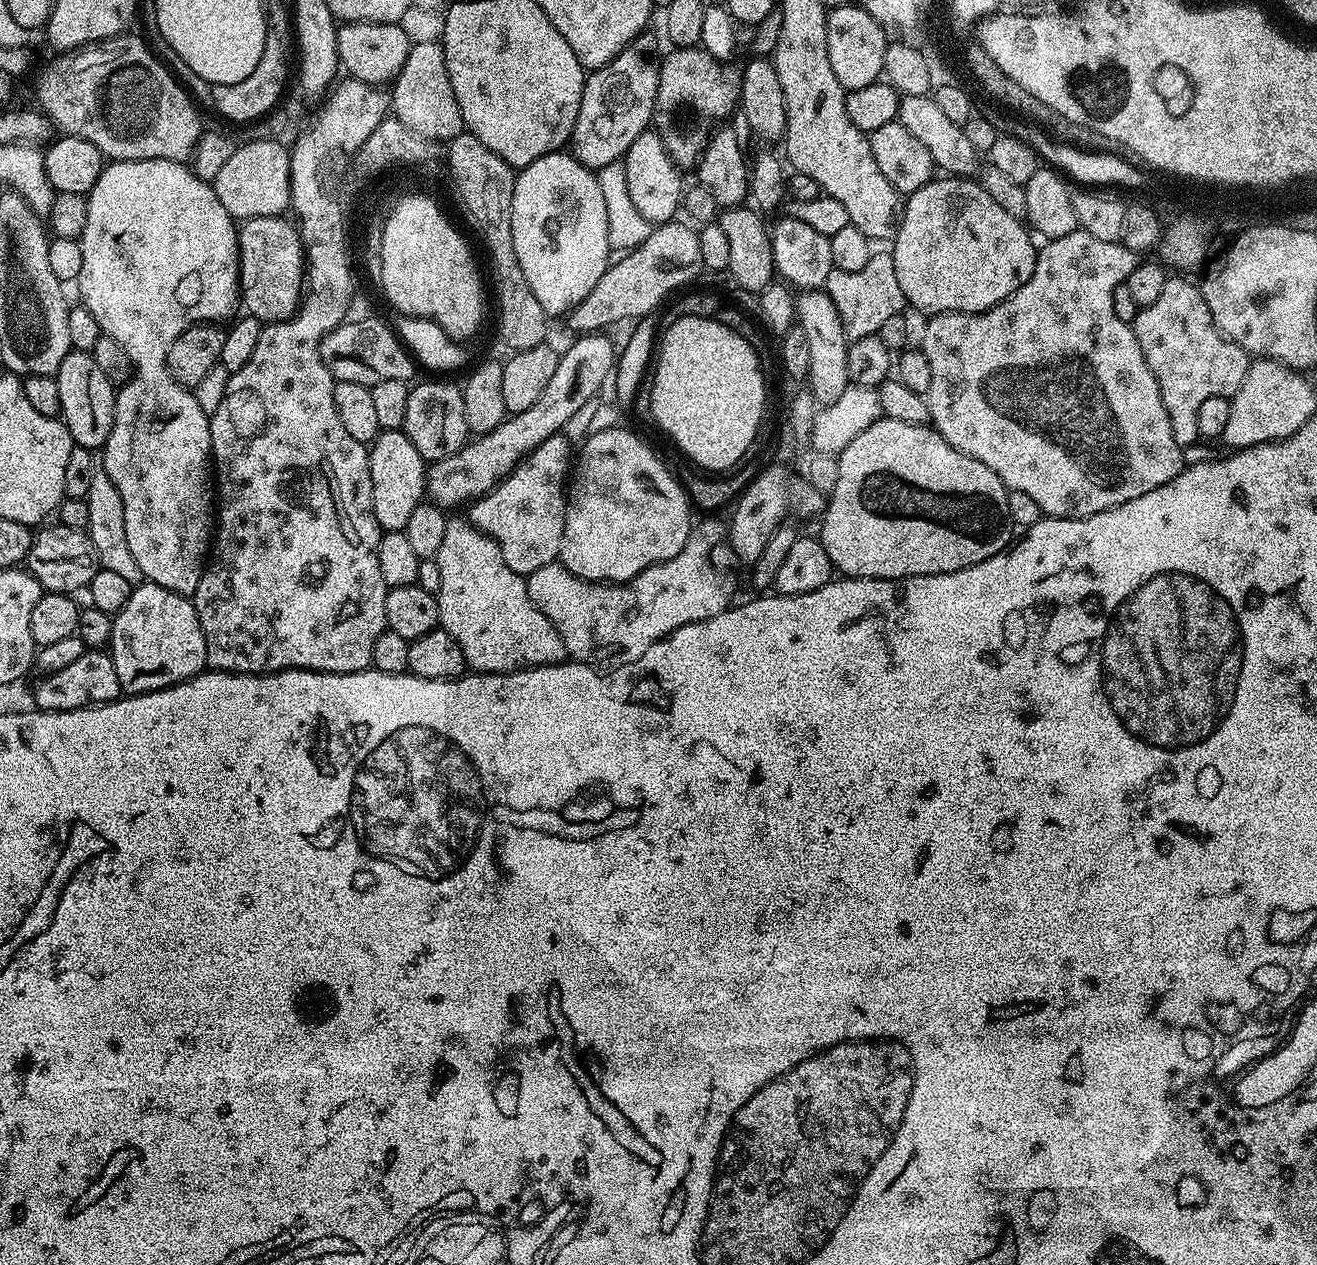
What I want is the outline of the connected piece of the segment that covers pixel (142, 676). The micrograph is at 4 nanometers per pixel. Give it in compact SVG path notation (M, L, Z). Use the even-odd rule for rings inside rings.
M137 583L130 598L126 598L126 606L122 606L122 610L112 616L110 655L114 662L114 670L118 670L120 691L130 696L169 688L198 675L199 672L205 671L208 655L206 638L198 622L196 607L187 596L179 596L178 593L166 590L157 584Z

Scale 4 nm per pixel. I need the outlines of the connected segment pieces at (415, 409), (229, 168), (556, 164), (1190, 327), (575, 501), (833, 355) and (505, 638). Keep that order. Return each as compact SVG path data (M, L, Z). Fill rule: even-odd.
M430 378L425 384L413 387L408 393L406 402L406 418L403 431L414 442L418 454L426 462L445 460L458 449L464 447L470 433L466 426L466 410L464 409L464 394L459 387L447 384L447 379Z
M250 140L241 143L218 170L214 187L218 202L237 221L263 216L284 216L292 203L290 152L280 140Z
M567 151L551 152L530 162L530 166L519 169L514 186L512 229L514 254L518 254L522 274L526 274L526 282L530 282L534 298L538 298L542 310L548 313L549 317L563 317L571 312L574 306L578 306L578 302L582 302L582 298L586 298L586 294L590 294L590 290L594 290L594 286L598 286L598 278L602 278L609 266L606 201L602 198L596 172L582 166L576 157Z
M1169 275L1166 287L1162 289L1162 295L1150 306L1139 309L1131 325L1133 334L1138 338L1138 346L1146 358L1146 366L1150 366L1158 382L1162 406L1166 406L1166 414L1170 418L1170 430L1174 430L1174 438L1181 446L1188 446L1197 443L1198 440L1198 406L1202 406L1206 398L1232 397L1246 378L1250 356L1233 340L1220 333L1210 314L1210 306L1206 306L1203 291L1180 276L1183 275Z
M617 426L610 430L593 432L579 445L580 457L575 457L574 467L570 472L570 479L566 485L566 522L564 523L564 544L560 547L559 563L563 564L566 570L570 570L578 578L583 580L594 580L597 582L607 582L609 584L625 584L626 581L634 579L642 570L646 570L650 565L657 564L663 560L674 558L686 546L688 535L694 527L692 520L693 509L690 507L688 494L684 490L684 485L679 479L672 477L672 472L652 453L652 448L644 440L639 440L632 432L627 432L624 426Z
M804 290L796 296L796 319L798 326L806 330L806 343L810 345L810 370L806 377L807 387L817 405L838 402L838 398L848 388L846 374L846 354L850 343L844 332L842 318L838 318L838 306L824 290Z
M449 519L442 546L434 557L438 566L440 588L435 592L436 605L440 615L439 627L443 628L458 642L464 655L465 665L477 672L517 672L519 668L537 668L547 664L562 664L569 659L566 646L558 630L534 606L528 593L528 582L502 558L502 550L484 532L479 532L467 519Z

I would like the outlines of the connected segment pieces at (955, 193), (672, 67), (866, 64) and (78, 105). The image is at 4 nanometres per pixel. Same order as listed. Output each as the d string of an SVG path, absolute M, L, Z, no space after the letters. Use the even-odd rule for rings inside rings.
M972 178L932 179L903 201L900 227L890 244L894 270L898 273L905 301L927 314L985 312L1001 304L1034 274L1038 248L1032 245L1027 231L1029 229L1017 217L1006 214L1006 210L990 198L983 183Z
M698 46L673 49L658 67L659 86L652 123L654 131L664 139L673 160L681 169L695 169L704 147L714 135L714 127L723 123L723 119L739 105L739 73L726 70L721 61Z
M858 4L832 8L827 22L827 56L834 76L845 91L862 89L877 83L884 69L885 50L888 45L883 25Z
M128 35L112 36L109 40L98 40L79 50L57 55L57 60L36 80L39 107L61 133L94 142L109 161L187 161L200 141L200 116L191 98L184 93L185 85L157 59L153 49L144 40L145 45L138 37Z

